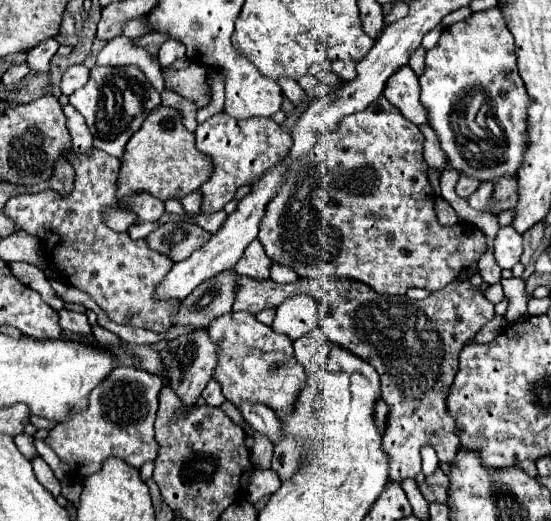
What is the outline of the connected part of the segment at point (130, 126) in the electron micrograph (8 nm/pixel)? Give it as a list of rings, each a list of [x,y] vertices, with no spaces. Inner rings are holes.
[[[94,66],[90,70],[88,84],[70,94],[70,104],[84,116],[86,126],[94,136],[94,146],[114,158],[122,158],[130,136],[142,126],[146,116],[160,106],[160,92],[152,88],[148,78],[136,66]]]

